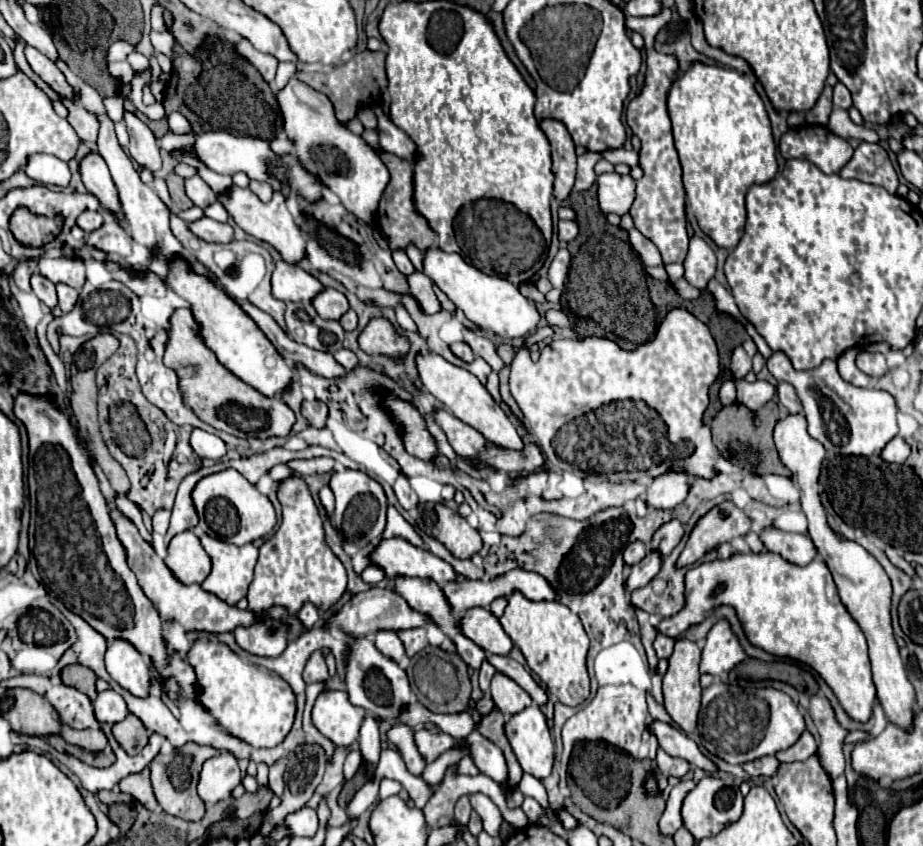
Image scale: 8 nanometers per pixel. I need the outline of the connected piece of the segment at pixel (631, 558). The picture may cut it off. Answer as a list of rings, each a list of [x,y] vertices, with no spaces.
[[[634,541],[634,543],[630,543],[630,545],[624,549],[624,563],[626,563],[628,567],[632,567],[632,565],[636,565],[638,561],[642,561],[642,559],[646,557],[646,553],[648,553],[648,545],[642,543],[642,541]]]

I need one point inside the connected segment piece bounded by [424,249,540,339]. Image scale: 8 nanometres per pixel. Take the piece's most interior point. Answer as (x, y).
(494, 304)

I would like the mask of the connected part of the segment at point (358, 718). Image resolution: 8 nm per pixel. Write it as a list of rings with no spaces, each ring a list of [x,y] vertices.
[[[344,691],[320,693],[314,709],[314,727],[328,737],[334,747],[350,747],[358,739],[358,729],[364,719],[364,709],[354,707]]]

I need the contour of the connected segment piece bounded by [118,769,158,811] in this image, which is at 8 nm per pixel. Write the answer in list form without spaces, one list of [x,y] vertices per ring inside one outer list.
[[[148,769],[136,773],[136,775],[128,775],[124,777],[118,785],[120,785],[120,791],[122,793],[128,793],[132,795],[134,799],[138,799],[146,809],[150,811],[156,811],[158,809],[158,803],[154,799],[154,793],[152,793],[152,787],[150,787],[150,777],[148,777]]]

